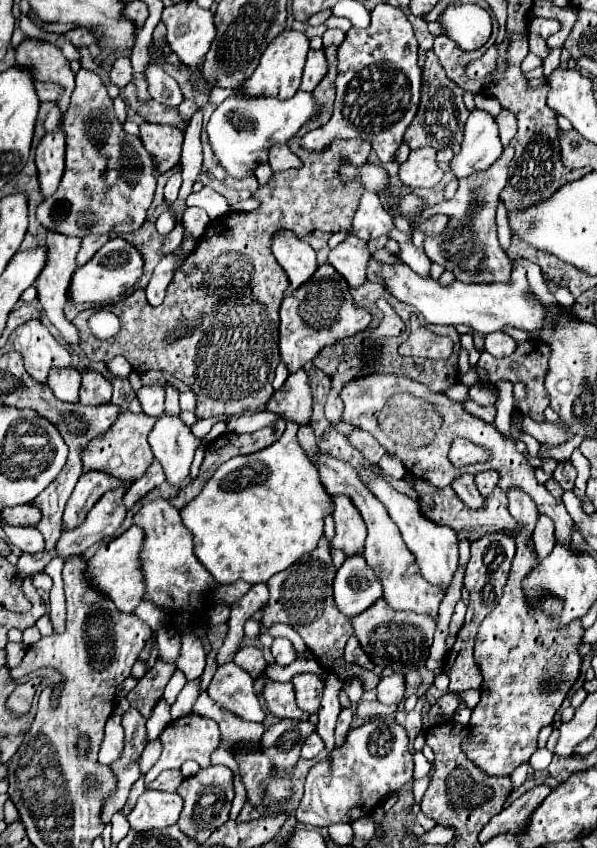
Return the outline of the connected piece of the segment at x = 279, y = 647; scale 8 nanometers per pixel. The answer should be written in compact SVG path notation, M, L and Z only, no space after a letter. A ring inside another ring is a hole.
M276 637L272 647L270 647L270 651L272 651L272 655L274 655L278 665L290 665L296 659L292 643L288 639L284 639L284 637Z

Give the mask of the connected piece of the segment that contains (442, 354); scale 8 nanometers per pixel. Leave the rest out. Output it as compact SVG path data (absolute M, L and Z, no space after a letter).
M416 314L410 316L410 334L400 345L398 352L406 357L426 357L426 359L448 359L452 355L450 337L440 337L420 325Z

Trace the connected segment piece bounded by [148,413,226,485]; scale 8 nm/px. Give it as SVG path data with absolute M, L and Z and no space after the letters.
M162 413L148 435L148 443L154 451L154 457L162 463L168 483L178 485L188 477L196 449L214 441L222 433L226 433L226 423L218 421L208 435L198 439L180 417Z

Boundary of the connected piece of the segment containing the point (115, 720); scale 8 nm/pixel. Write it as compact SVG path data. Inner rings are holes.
M114 713L106 721L106 731L104 731L104 739L102 739L98 753L98 763L100 765L110 765L116 759L120 759L124 747L123 742L124 730L120 725L120 717Z

